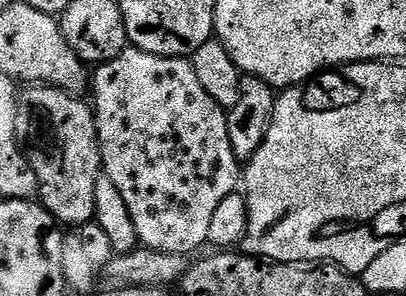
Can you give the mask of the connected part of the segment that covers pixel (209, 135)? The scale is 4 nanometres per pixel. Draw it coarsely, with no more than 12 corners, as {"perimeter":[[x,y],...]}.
{"perimeter":[[190,60],[93,73],[101,169],[139,245],[191,255],[236,192]]}

